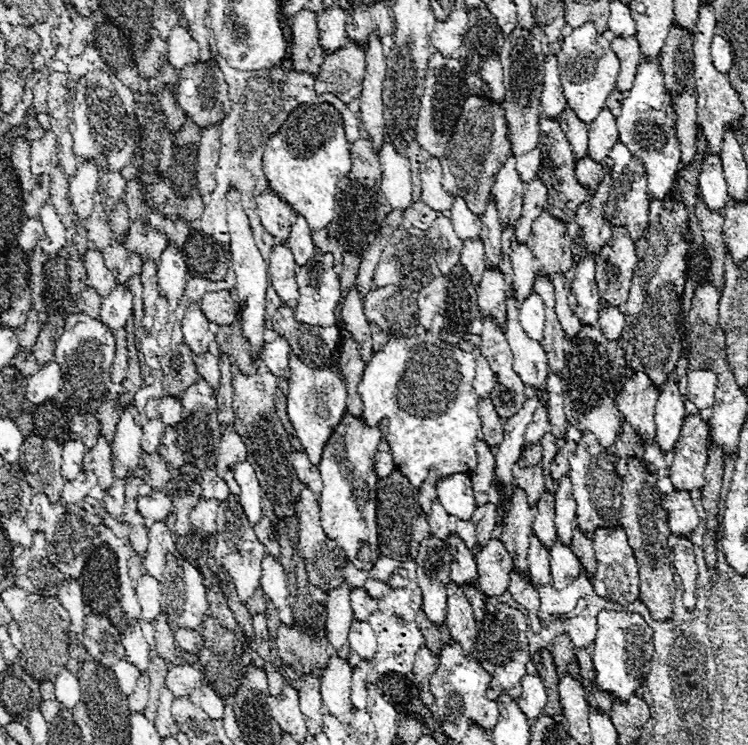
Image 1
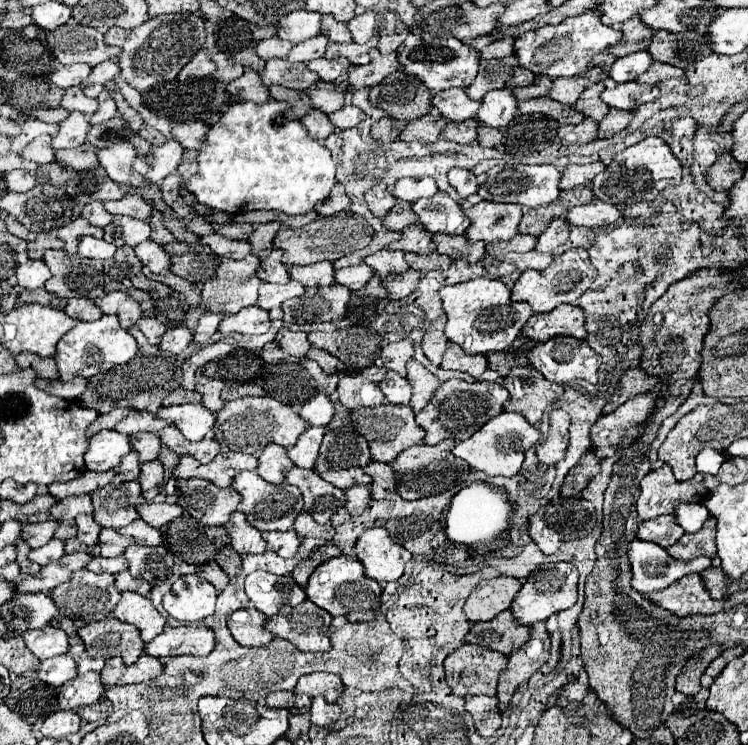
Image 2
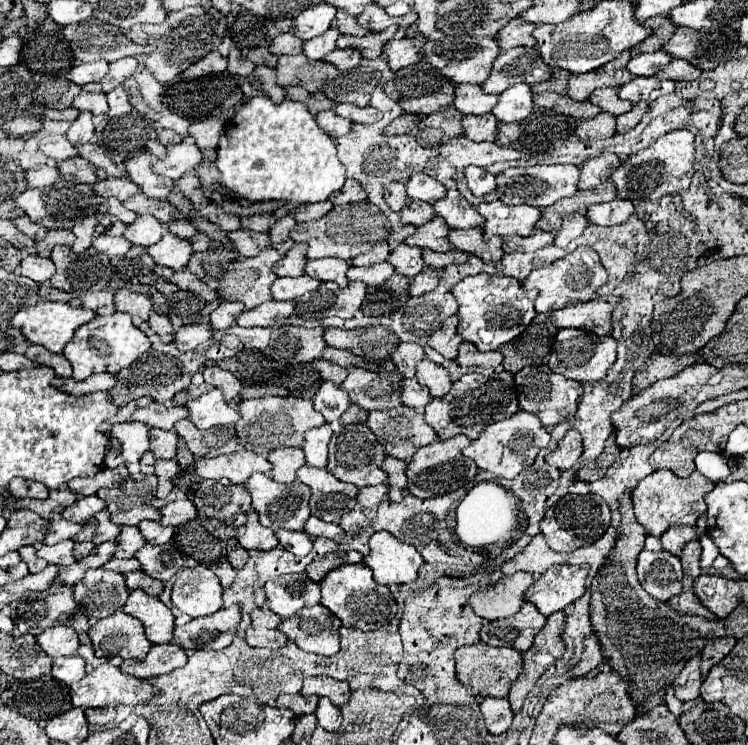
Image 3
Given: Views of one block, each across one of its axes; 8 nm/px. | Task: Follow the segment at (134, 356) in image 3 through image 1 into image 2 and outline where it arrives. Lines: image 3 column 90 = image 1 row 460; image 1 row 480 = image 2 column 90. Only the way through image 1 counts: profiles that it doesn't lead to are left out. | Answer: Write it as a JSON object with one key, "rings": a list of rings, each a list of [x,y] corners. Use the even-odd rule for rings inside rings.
{"rings":[[[102,316],[96,322],[78,322],[66,336],[56,344],[56,366],[62,382],[68,382],[70,378],[82,376],[90,378],[100,372],[106,372],[118,364],[126,364],[130,358],[134,358],[138,352],[136,340],[118,324],[118,318],[114,316]]]}

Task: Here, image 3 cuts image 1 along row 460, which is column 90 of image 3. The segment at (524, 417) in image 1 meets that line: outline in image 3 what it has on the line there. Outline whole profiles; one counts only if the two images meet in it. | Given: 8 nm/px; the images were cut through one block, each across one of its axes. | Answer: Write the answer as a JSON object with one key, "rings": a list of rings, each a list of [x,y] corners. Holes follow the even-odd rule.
{"rings":[[[78,496],[78,500],[74,504],[66,506],[66,510],[62,510],[62,516],[70,522],[86,522],[104,508],[106,508],[106,504],[98,496]]]}

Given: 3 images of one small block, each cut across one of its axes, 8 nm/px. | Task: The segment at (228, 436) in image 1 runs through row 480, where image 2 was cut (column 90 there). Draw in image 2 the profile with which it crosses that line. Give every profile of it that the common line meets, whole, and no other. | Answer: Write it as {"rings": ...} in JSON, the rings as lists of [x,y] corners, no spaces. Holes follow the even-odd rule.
{"rings":[[[78,218],[78,220],[66,224],[66,226],[62,226],[62,228],[58,230],[58,238],[64,242],[64,250],[66,250],[70,256],[76,254],[78,242],[80,242],[84,236],[88,236],[88,234],[100,238],[100,236],[102,236],[102,230],[90,226],[84,218]]]}

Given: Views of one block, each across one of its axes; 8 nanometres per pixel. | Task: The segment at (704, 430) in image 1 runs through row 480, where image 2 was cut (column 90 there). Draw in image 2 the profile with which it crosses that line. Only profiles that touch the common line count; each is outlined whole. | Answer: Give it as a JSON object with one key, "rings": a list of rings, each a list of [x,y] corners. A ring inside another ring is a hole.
{"rings":[[[98,672],[78,674],[70,682],[58,688],[58,706],[62,710],[74,710],[78,706],[88,706],[100,700],[104,694],[104,686],[98,678]]]}

